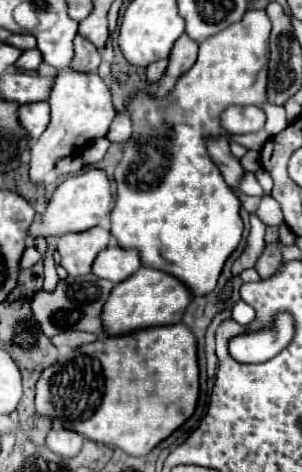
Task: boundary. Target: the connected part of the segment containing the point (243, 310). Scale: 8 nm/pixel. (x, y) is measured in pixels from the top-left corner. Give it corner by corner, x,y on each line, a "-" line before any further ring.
239,300
235,306
233,306
233,320
235,322
239,322
243,328
247,328
255,318
257,318
257,312
255,312
255,308
253,306
249,306
249,304
245,304
243,300

